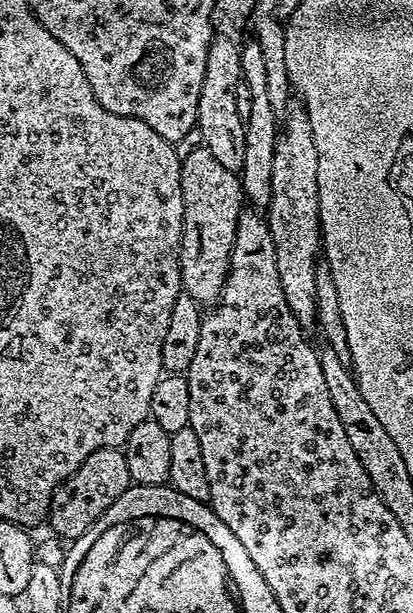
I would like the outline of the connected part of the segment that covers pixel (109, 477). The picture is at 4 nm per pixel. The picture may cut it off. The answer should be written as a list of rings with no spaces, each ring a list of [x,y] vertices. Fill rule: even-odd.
[[[115,446],[98,448],[90,452],[90,456],[86,456],[86,460],[82,460],[80,467],[54,492],[46,522],[63,540],[78,539],[131,485],[133,481],[130,476],[130,468],[126,468],[126,456],[123,449]]]

